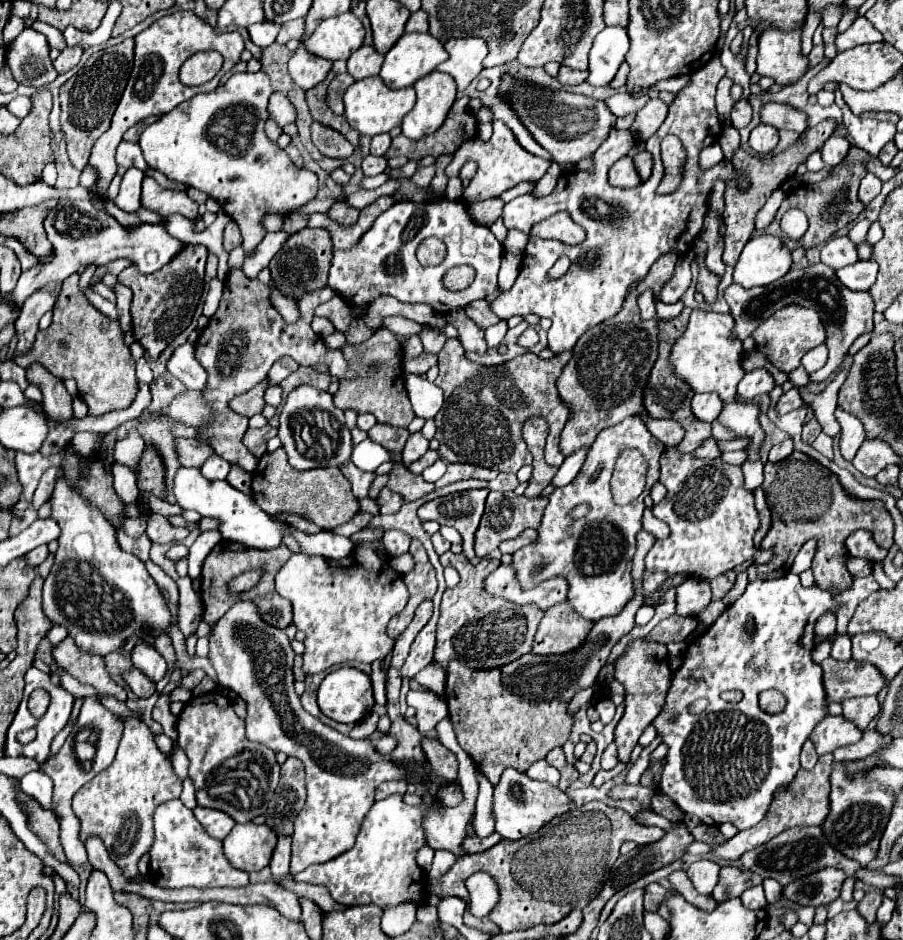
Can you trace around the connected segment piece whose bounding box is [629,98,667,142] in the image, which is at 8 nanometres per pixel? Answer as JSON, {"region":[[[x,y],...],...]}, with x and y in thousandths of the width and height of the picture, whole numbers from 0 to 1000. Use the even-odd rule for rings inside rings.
{"region":[[[730,104],[719,106],[710,119],[705,119],[705,126],[701,130],[701,134],[697,136],[701,147],[705,147],[705,151],[717,149],[736,128],[739,123],[739,111],[732,109]]]}

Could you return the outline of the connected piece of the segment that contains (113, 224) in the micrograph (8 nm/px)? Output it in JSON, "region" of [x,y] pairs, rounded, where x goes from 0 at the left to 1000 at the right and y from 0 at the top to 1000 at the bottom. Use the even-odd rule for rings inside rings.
{"region":[[[68,211],[63,219],[52,226],[48,234],[48,243],[54,257],[59,260],[59,277],[37,283],[23,291],[19,306],[14,309],[14,319],[19,319],[19,323],[25,323],[30,315],[34,315],[37,311],[41,311],[54,300],[70,300],[72,296],[83,291],[87,285],[114,283],[130,274],[143,274],[147,281],[154,283],[158,291],[167,291],[176,287],[178,283],[183,283],[192,272],[196,272],[205,264],[200,255],[187,251],[187,247],[176,238],[172,240],[156,238],[150,245],[141,245],[132,240],[130,234],[123,232],[116,223],[107,223],[101,217],[101,213],[70,213]]]}

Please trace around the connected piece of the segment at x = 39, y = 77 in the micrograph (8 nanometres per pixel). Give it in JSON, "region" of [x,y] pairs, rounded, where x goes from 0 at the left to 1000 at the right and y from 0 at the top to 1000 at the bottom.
{"region":[[[28,30],[10,49],[8,49],[8,68],[12,70],[12,77],[14,77],[14,83],[21,87],[21,89],[28,89],[28,91],[50,91],[54,87],[59,87],[63,83],[63,77],[59,72],[59,66],[54,62],[54,47],[52,47],[52,40],[43,34],[39,34],[37,30]]]}

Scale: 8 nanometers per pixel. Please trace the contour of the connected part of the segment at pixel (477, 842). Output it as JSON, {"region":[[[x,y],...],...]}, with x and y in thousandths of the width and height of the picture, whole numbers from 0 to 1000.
{"region":[[[546,885],[539,891],[528,891],[528,889],[519,889],[519,894],[515,894],[515,906],[524,909],[524,906],[537,906],[544,900],[548,900],[555,894],[555,889],[550,885]]]}

